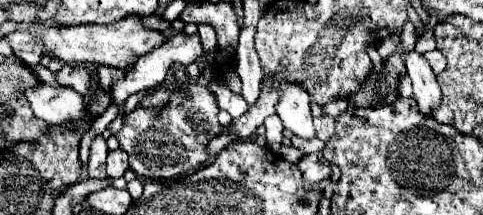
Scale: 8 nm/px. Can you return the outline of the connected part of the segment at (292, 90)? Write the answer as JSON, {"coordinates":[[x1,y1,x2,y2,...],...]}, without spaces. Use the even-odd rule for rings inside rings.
{"coordinates":[[282,74,276,80,276,86,280,88,280,102,276,106,276,114,282,118,284,128,304,140,316,138,314,130,314,118,310,110,310,96,300,88,300,84,290,84,282,78]]}

